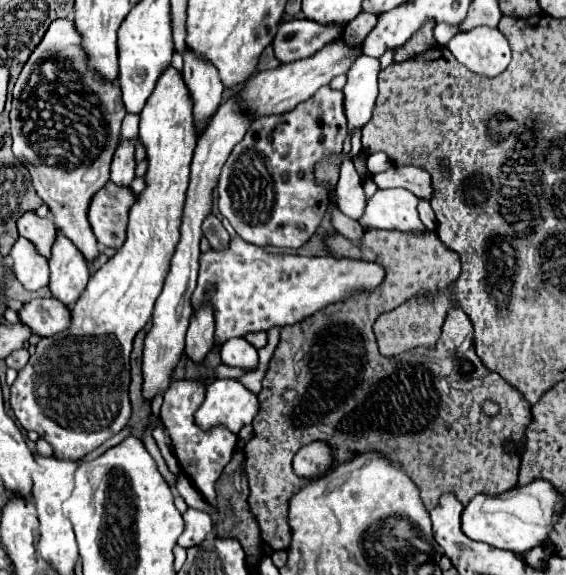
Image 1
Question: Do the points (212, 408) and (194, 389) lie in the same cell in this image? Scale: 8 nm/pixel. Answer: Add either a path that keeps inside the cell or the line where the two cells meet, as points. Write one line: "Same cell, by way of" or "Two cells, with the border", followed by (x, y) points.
Two cells, with the border (206, 385), (203, 403), (194, 415), (195, 424), (198, 424), (199, 428), (202, 428), (204, 431), (222, 426), (229, 430), (229, 432), (237, 435)

